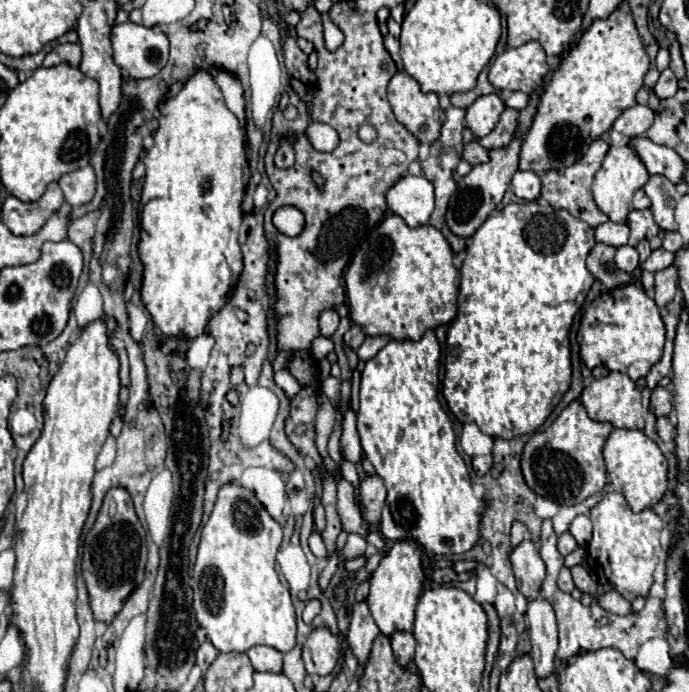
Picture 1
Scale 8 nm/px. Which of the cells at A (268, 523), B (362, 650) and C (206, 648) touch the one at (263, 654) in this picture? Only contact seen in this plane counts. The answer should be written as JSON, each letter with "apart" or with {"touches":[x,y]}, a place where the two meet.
{"A":{"touches":[265,644]},"B":"apart","C":"apart"}

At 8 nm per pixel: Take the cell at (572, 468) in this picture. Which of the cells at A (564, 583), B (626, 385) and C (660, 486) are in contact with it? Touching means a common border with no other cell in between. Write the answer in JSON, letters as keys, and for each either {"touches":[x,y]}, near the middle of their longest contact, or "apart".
{"A":"apart","B":{"touches":[591,418]},"C":{"touches":[603,447]}}

